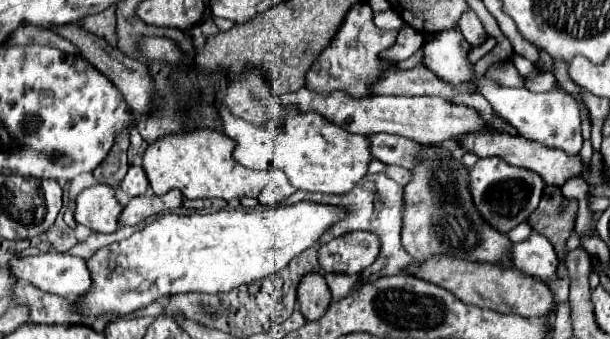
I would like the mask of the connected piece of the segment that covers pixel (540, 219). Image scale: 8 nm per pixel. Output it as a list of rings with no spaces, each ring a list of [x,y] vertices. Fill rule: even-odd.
[[[546,185],[544,197],[542,197],[538,209],[532,213],[532,219],[528,219],[534,231],[542,233],[544,237],[550,239],[550,243],[554,243],[554,247],[560,255],[558,277],[562,277],[562,259],[564,259],[564,251],[566,251],[564,245],[566,245],[566,239],[574,231],[576,213],[578,213],[576,199],[564,197],[560,187]]]

